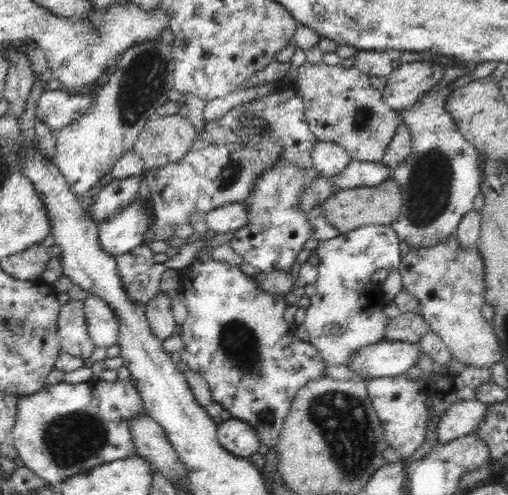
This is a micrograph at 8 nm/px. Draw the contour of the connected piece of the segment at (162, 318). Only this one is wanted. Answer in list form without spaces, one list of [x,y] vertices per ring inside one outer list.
[[[158,293],[146,305],[146,317],[149,326],[159,342],[169,338],[175,332],[175,326],[177,326],[173,319],[173,313],[171,313],[171,303],[172,299],[169,296]]]

